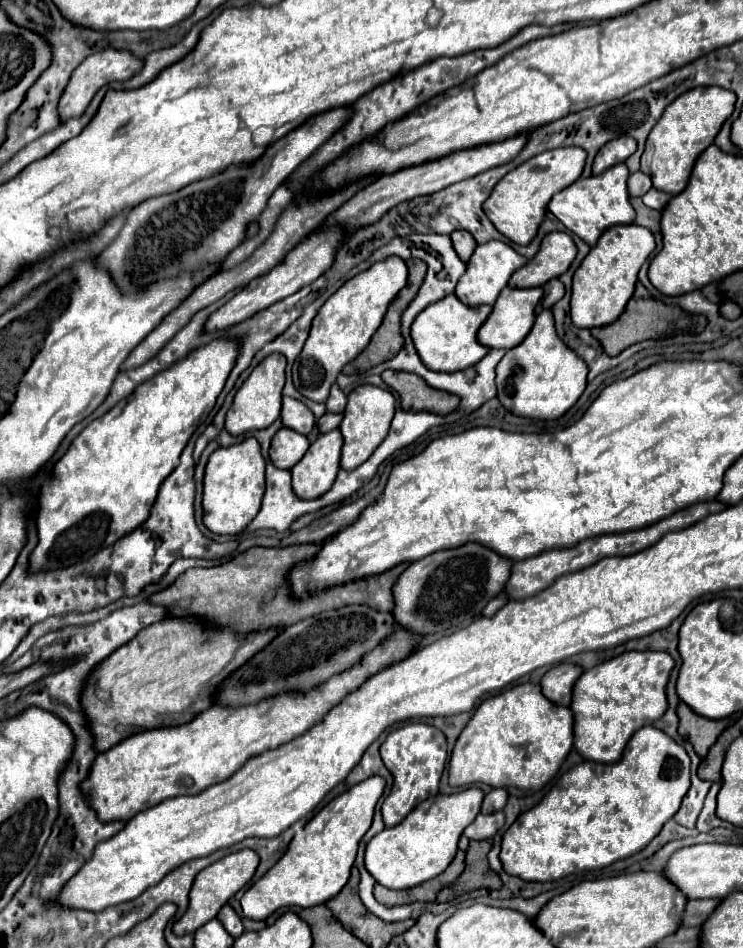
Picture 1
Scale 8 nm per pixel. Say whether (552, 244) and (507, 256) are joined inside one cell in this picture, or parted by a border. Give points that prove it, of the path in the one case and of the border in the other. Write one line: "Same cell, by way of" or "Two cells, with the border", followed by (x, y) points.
Two cells, with the border (508, 286), (511, 275), (517, 269), (526, 265), (528, 261)

